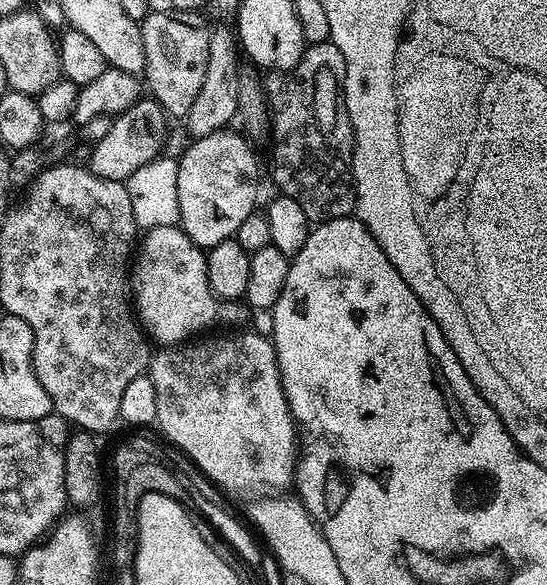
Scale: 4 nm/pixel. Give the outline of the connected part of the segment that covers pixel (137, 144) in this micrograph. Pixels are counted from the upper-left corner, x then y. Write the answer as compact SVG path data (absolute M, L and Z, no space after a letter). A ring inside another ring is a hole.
M142 98L134 106L113 119L110 134L92 145L92 153L86 161L88 171L98 178L127 182L142 166L146 166L161 155L160 147L164 144L164 120L166 113L155 100Z

